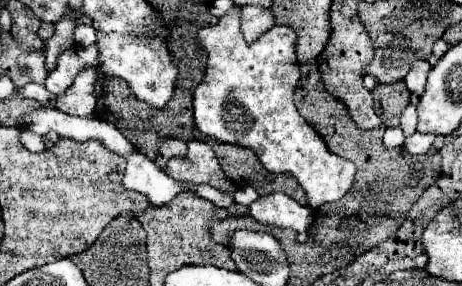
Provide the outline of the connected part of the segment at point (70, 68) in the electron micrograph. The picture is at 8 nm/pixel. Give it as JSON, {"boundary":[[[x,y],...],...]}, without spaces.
{"boundary":[[[76,45],[76,49],[74,47],[66,49],[58,59],[56,69],[48,75],[44,87],[54,95],[62,95],[74,83],[78,71],[94,65],[96,59],[98,59],[96,45],[90,45],[86,49],[78,47],[78,45]]]}

